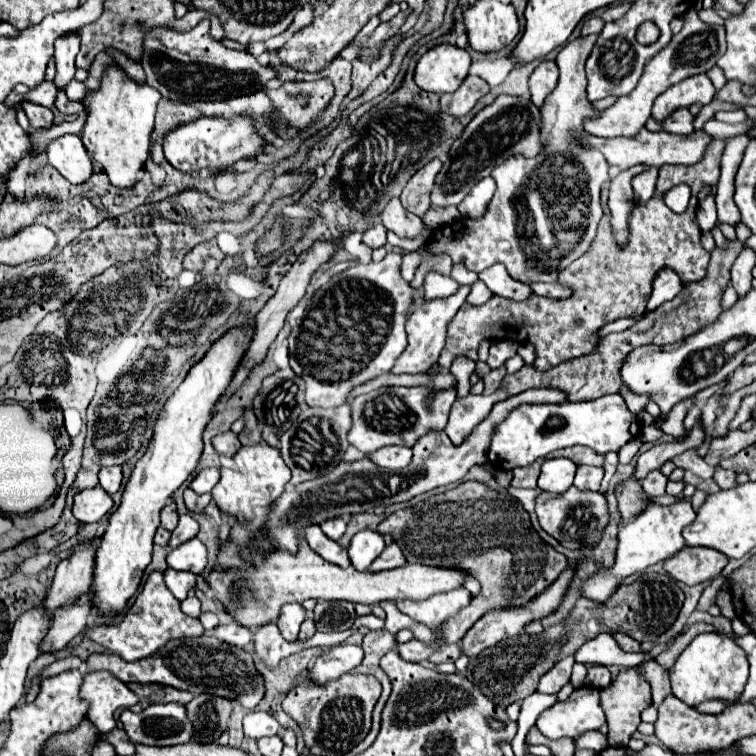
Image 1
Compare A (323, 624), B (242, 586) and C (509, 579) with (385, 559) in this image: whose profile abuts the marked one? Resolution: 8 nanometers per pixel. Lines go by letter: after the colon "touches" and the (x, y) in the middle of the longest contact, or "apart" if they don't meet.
A: apart
B: touches (387, 569)
C: touches (401, 551)

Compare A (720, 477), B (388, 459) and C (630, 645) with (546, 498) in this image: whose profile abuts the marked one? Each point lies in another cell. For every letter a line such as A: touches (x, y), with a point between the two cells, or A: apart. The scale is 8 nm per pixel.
A: apart
B: apart
C: apart

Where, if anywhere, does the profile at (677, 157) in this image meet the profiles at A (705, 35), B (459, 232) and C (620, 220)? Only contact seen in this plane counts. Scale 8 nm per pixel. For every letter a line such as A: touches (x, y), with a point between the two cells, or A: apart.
A: touches (613, 137)
B: touches (599, 151)
C: touches (628, 168)

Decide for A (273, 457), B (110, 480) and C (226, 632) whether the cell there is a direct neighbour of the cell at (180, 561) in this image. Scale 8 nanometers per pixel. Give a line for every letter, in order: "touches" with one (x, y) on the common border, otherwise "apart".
A: apart
B: apart
C: apart

